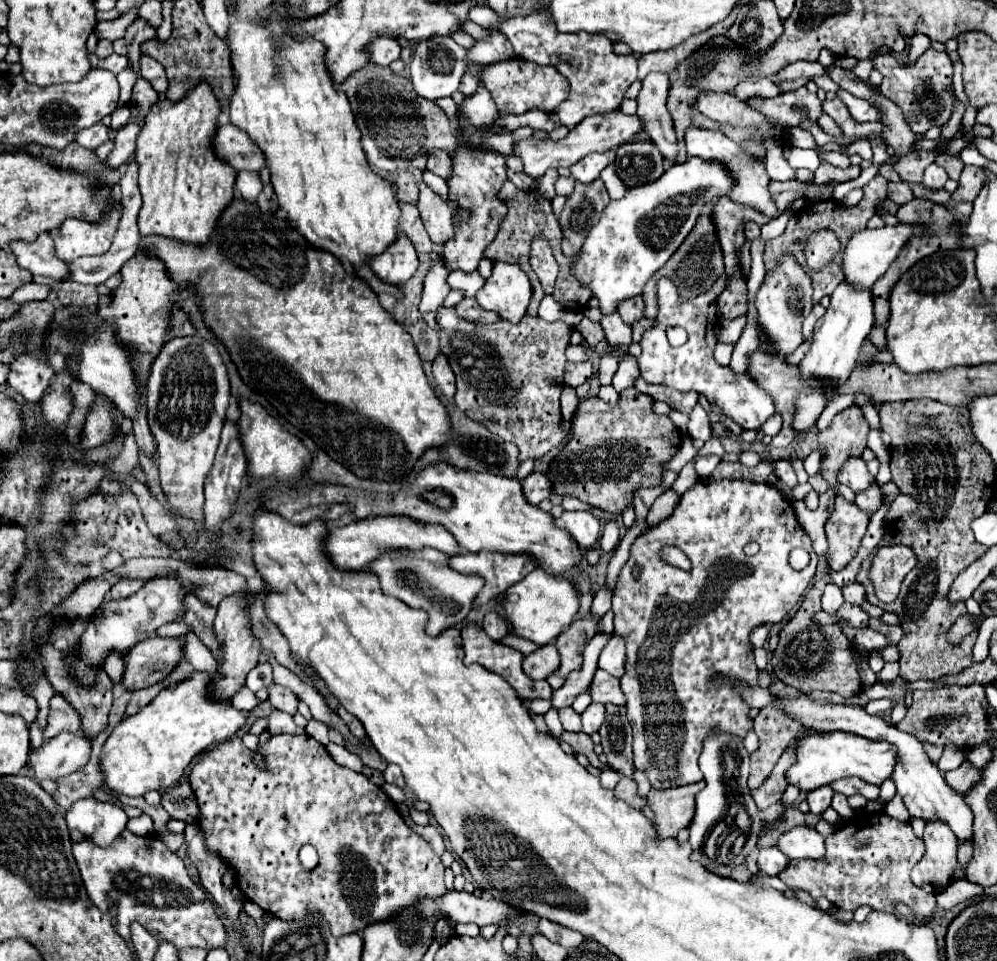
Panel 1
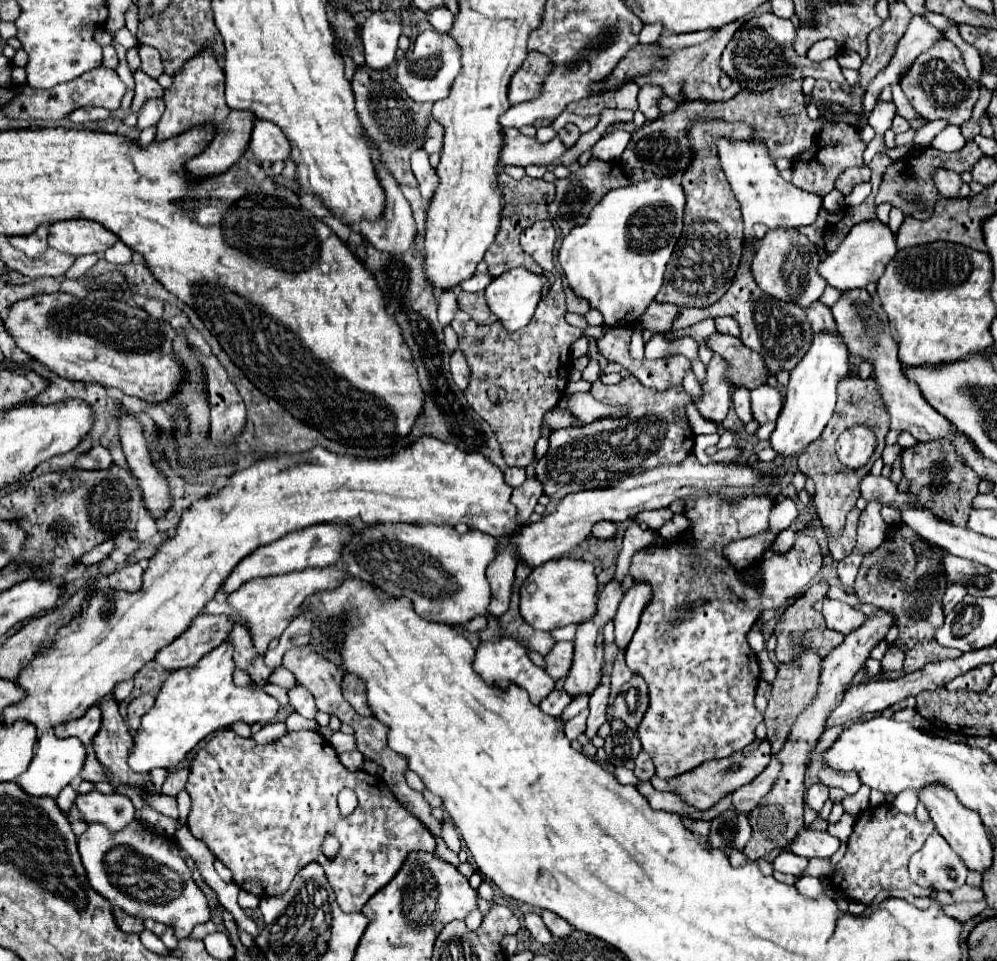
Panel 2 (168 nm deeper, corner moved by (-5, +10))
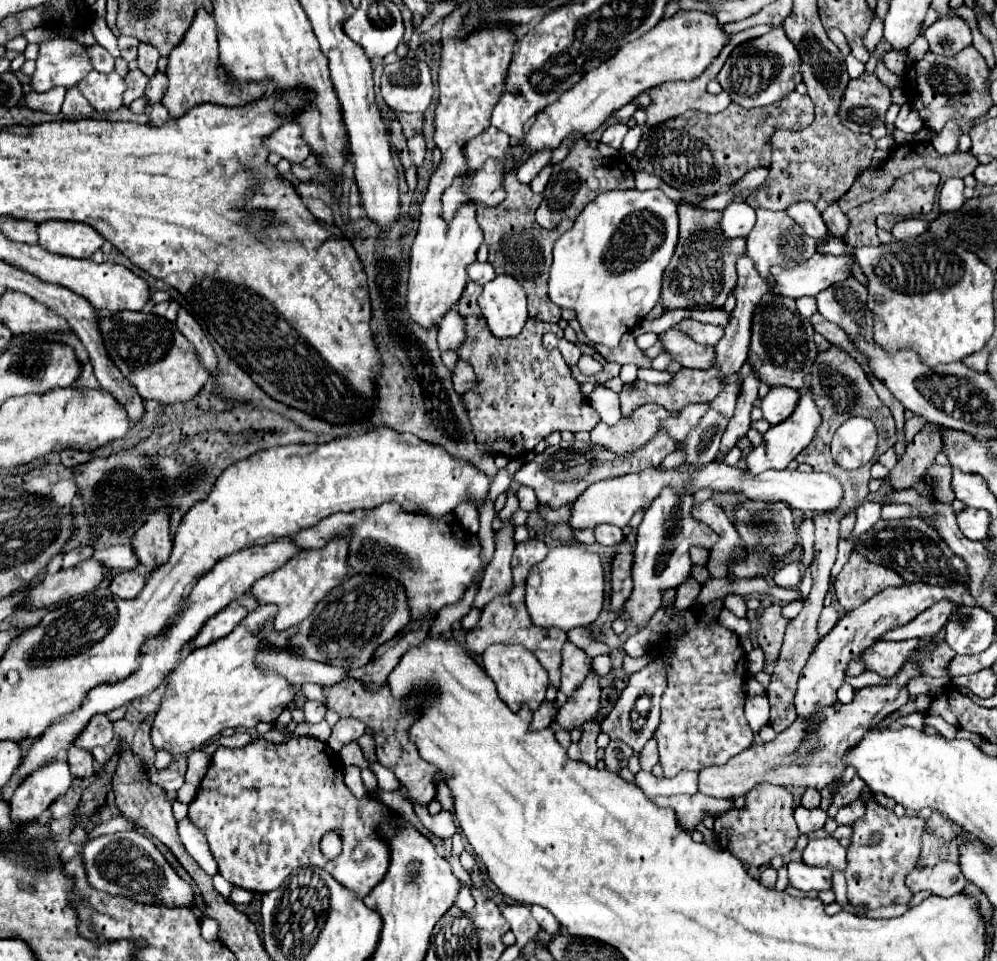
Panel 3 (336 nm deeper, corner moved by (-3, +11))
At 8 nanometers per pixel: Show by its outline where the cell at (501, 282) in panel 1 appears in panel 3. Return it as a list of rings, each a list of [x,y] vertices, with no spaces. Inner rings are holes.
[[[500,274],[490,280],[484,286],[478,304],[492,334],[498,338],[516,336],[528,320],[526,292],[510,274]]]

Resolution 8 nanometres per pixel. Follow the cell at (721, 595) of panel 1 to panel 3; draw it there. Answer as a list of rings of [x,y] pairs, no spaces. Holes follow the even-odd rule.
[[[698,608],[680,610],[666,624],[662,640],[650,644],[652,654],[666,656],[668,686],[662,694],[660,726],[654,732],[666,778],[680,770],[726,764],[754,742],[754,732],[744,716],[748,670],[740,638],[718,620],[702,620]]]

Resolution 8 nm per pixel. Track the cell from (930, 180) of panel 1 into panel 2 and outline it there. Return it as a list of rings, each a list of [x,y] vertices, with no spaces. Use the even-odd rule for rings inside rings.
[[[938,169],[934,173],[934,183],[940,191],[942,197],[948,197],[948,199],[954,199],[958,197],[958,191],[960,191],[960,185],[962,185],[962,179],[958,173],[954,171],[946,171],[946,169]]]

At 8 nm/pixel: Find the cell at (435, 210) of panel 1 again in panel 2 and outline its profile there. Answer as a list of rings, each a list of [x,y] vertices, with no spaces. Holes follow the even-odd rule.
[[[416,149],[410,155],[410,163],[412,163],[412,171],[418,179],[418,189],[420,189],[422,197],[426,201],[430,201],[430,197],[438,185],[438,177],[436,177],[434,167],[428,163],[428,153],[424,149]]]

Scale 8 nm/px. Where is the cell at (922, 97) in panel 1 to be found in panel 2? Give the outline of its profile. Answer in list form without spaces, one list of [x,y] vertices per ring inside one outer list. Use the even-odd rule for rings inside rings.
[[[940,39],[924,51],[906,71],[900,85],[920,117],[928,121],[946,119],[950,125],[966,123],[972,117],[972,109],[980,97],[980,83],[968,75],[960,49],[948,39]]]

